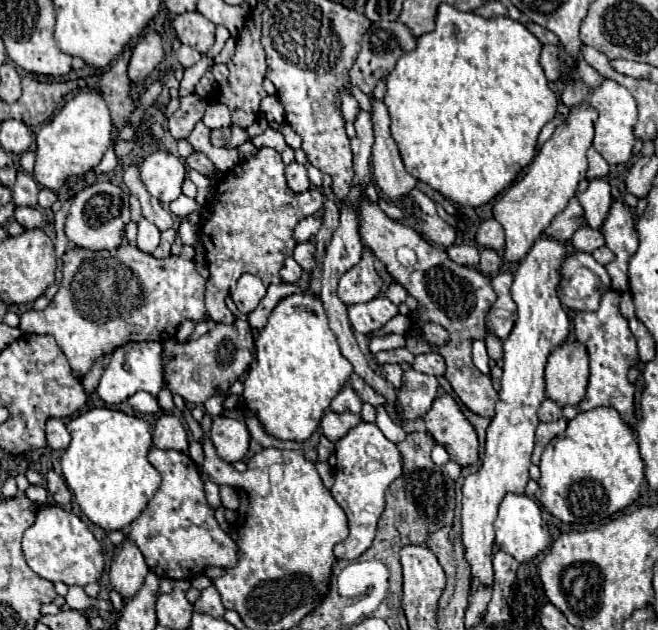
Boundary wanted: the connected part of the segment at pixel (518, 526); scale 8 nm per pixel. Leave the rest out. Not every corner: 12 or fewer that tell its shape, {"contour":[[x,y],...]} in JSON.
{"contour":[[506,495],[496,545],[518,563],[552,543],[538,503]]}

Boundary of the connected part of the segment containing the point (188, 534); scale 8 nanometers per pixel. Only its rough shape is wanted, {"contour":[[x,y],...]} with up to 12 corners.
{"contour":[[150,449],[162,485],[128,535],[150,571],[234,567],[196,463]]}

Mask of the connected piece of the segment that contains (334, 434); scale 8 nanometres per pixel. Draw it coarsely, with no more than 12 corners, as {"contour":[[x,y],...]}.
{"contour":[[326,411],[322,433],[330,441],[344,437],[362,417]]}

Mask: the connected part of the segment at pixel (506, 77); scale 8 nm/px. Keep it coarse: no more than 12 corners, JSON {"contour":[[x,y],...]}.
{"contour":[[442,3],[386,81],[406,171],[486,205],[556,97],[540,41]]}

